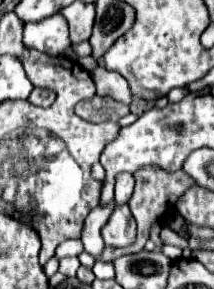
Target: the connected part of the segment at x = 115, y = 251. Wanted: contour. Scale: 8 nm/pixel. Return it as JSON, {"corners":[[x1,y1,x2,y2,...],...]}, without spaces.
{"corners":[[142,168,140,172,136,172,134,178,136,178,136,188,134,188,134,194,132,194,128,206,130,206,130,210,132,210,132,216,134,216,136,222,138,222,136,242,134,242,132,246,126,246,126,248,110,248,110,246,106,246,106,248,102,250,102,254,100,254,100,260,114,262,114,260,120,258,120,256,140,252,140,250,144,248,144,244,148,242,148,230,150,230,152,222,162,222,166,216,170,216,172,210,174,210,176,200,182,196,184,190,188,190,188,186,194,184,194,180,188,178,184,170,174,172,174,174,168,174,168,172,160,172,160,168]]}

